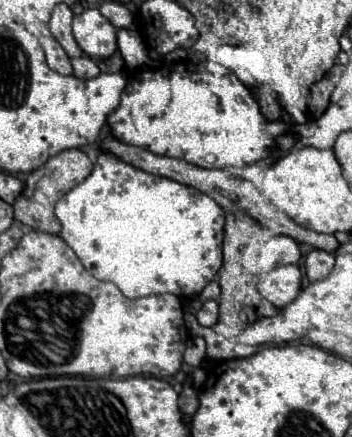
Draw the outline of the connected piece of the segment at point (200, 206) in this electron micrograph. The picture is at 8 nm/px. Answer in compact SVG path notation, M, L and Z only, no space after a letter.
M99 154L89 178L57 202L55 216L61 222L61 238L73 248L85 270L97 280L113 282L127 298L165 292L183 298L195 296L207 280L211 282L217 276L223 264L225 210L213 198L175 180L137 170L111 154Z

